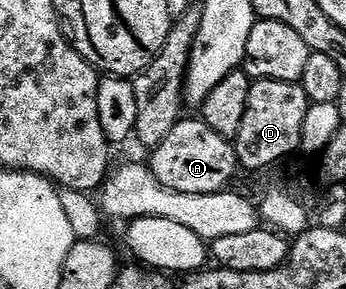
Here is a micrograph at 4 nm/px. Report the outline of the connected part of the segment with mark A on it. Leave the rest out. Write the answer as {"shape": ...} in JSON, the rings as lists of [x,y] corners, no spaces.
{"shape":[[[181,118],[180,123],[170,129],[166,141],[151,148],[150,166],[154,177],[158,177],[166,189],[174,189],[178,193],[201,195],[225,190],[238,172],[235,146],[226,137],[218,137],[218,133],[214,133],[203,119],[188,118]]]}

